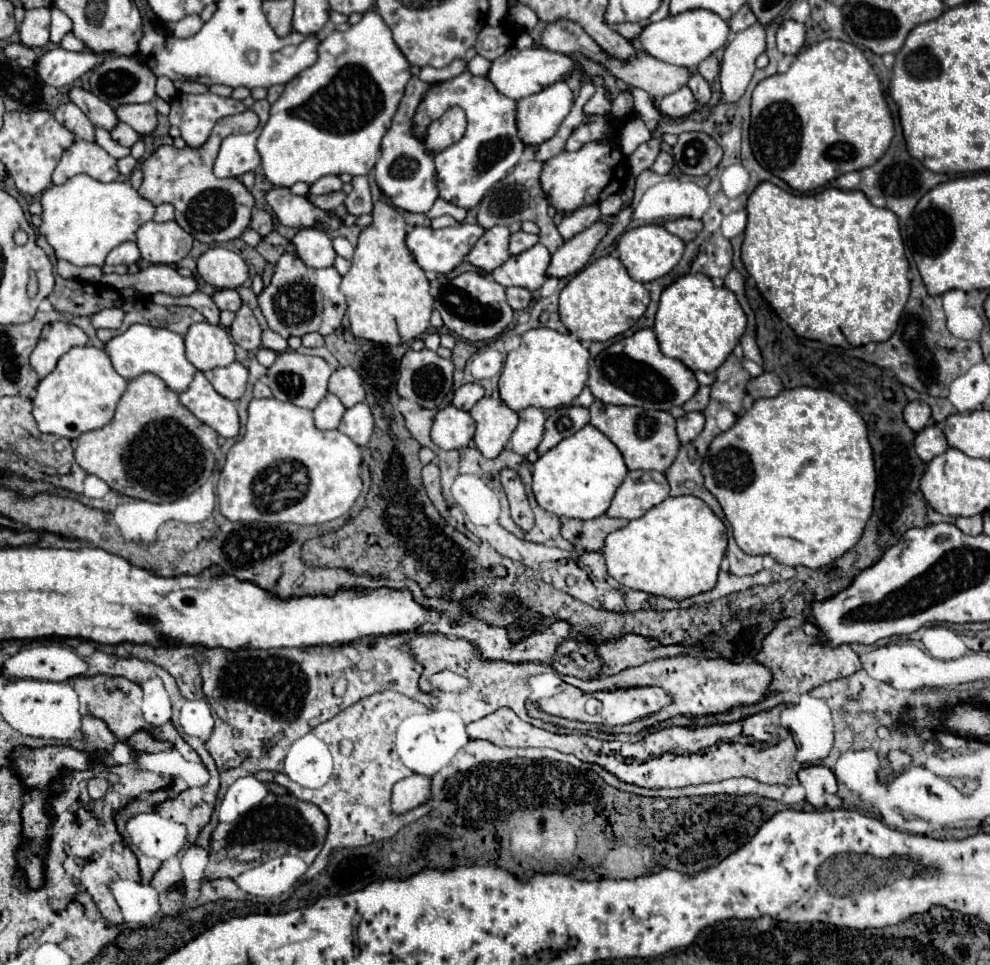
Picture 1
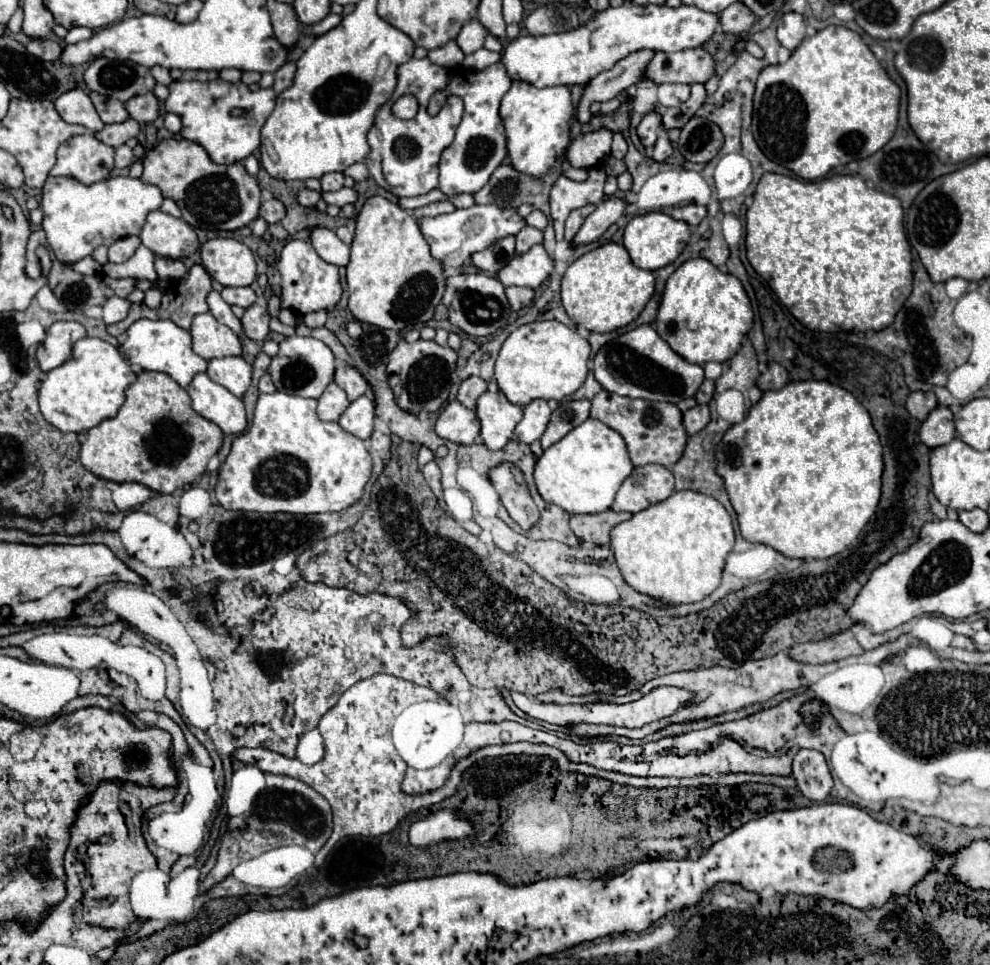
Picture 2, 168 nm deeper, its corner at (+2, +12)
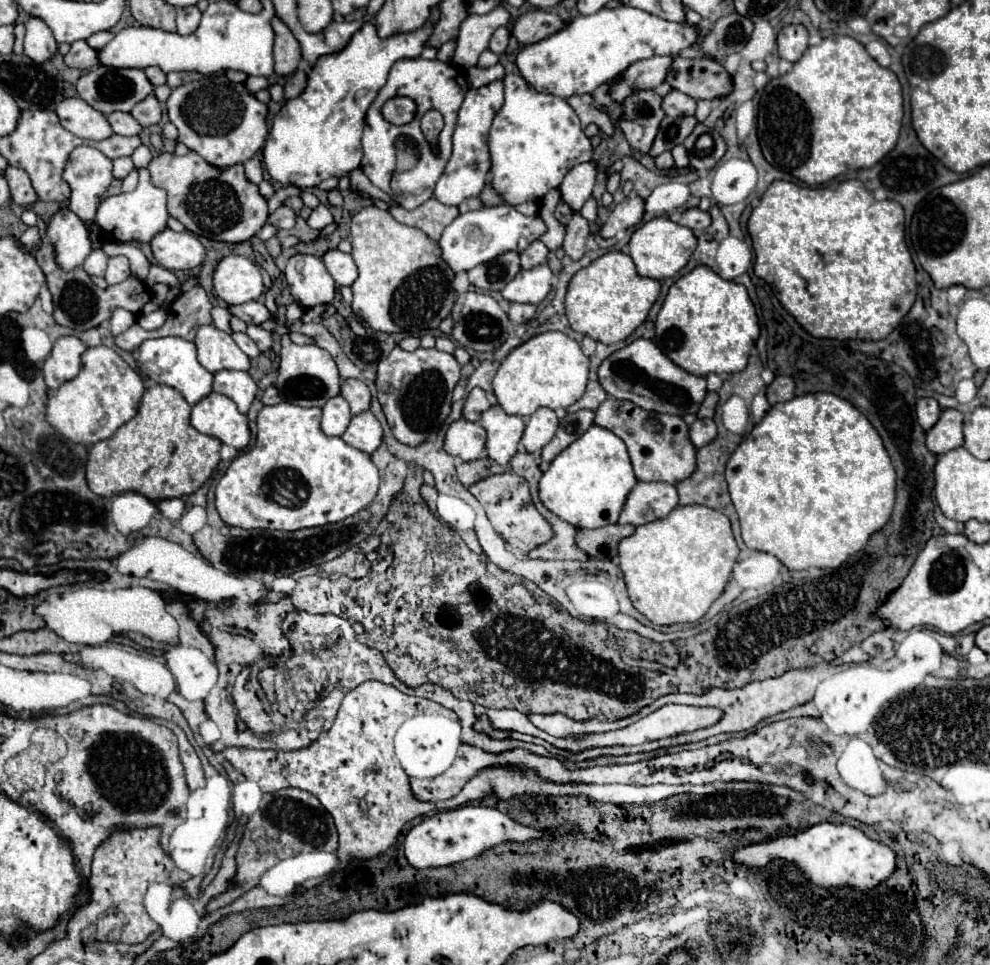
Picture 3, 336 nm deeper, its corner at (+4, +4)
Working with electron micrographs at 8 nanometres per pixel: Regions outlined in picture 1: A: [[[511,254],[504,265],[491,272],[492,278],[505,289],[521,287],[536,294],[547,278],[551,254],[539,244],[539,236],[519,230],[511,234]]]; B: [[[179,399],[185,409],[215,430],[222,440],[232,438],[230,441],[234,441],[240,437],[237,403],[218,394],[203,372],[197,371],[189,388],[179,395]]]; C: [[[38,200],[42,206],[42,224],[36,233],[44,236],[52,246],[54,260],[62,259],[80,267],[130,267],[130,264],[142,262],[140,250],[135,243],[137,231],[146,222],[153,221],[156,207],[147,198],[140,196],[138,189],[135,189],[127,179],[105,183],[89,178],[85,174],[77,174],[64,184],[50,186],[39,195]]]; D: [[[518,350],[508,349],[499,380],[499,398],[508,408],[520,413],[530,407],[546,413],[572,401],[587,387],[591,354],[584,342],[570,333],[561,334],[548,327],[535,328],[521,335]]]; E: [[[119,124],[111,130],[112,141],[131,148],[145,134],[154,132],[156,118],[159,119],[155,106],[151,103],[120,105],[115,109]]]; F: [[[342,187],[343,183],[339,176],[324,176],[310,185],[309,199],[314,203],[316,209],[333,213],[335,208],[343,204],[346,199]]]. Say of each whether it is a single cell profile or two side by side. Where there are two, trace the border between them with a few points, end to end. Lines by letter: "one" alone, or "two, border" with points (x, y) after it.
A: two, border (538, 243), (536, 242), (528, 249), (511, 256)
B: one
C: two, border (134, 242), (123, 241), (116, 245), (105, 257), (105, 264)
D: one
E: two, border (119, 122), (127, 123), (142, 137)
F: two, border (341, 191), (325, 193), (310, 195)

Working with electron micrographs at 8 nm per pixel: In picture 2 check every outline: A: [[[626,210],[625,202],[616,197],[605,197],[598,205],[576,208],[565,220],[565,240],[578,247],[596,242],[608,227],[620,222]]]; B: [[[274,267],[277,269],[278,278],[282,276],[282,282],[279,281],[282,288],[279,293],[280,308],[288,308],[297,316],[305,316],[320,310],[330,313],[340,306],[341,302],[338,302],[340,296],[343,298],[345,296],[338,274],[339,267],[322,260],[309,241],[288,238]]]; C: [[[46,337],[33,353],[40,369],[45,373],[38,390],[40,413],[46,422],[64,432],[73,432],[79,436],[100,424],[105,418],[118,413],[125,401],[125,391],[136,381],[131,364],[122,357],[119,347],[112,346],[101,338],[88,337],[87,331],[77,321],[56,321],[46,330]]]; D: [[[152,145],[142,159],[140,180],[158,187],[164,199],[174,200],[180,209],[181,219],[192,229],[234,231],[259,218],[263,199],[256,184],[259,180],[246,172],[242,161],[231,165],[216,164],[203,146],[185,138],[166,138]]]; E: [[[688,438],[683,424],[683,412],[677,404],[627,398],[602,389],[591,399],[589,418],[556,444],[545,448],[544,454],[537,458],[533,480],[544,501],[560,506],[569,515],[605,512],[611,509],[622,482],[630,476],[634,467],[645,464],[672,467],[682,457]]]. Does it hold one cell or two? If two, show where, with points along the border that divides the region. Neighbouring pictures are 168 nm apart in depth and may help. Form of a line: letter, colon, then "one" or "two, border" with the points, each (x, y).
A: two, border (596, 205), (583, 220), (581, 226), (573, 235), (571, 242)
B: one
C: two, border (86, 335), (73, 345), (67, 359), (56, 367), (44, 372)
D: one
E: two, border (589, 417), (599, 419), (621, 437), (626, 446), (629, 460), (634, 466)

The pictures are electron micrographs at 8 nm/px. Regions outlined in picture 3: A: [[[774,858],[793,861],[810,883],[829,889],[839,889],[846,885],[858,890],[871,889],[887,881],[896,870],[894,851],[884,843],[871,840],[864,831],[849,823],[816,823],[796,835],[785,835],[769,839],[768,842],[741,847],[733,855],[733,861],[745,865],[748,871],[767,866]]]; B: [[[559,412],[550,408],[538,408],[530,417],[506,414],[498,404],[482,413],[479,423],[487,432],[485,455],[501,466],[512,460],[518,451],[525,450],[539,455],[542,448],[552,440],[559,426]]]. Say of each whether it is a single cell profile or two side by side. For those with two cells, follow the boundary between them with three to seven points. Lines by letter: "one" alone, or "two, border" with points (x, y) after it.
A: one
B: two, border (526, 418), (520, 438), (521, 447)

